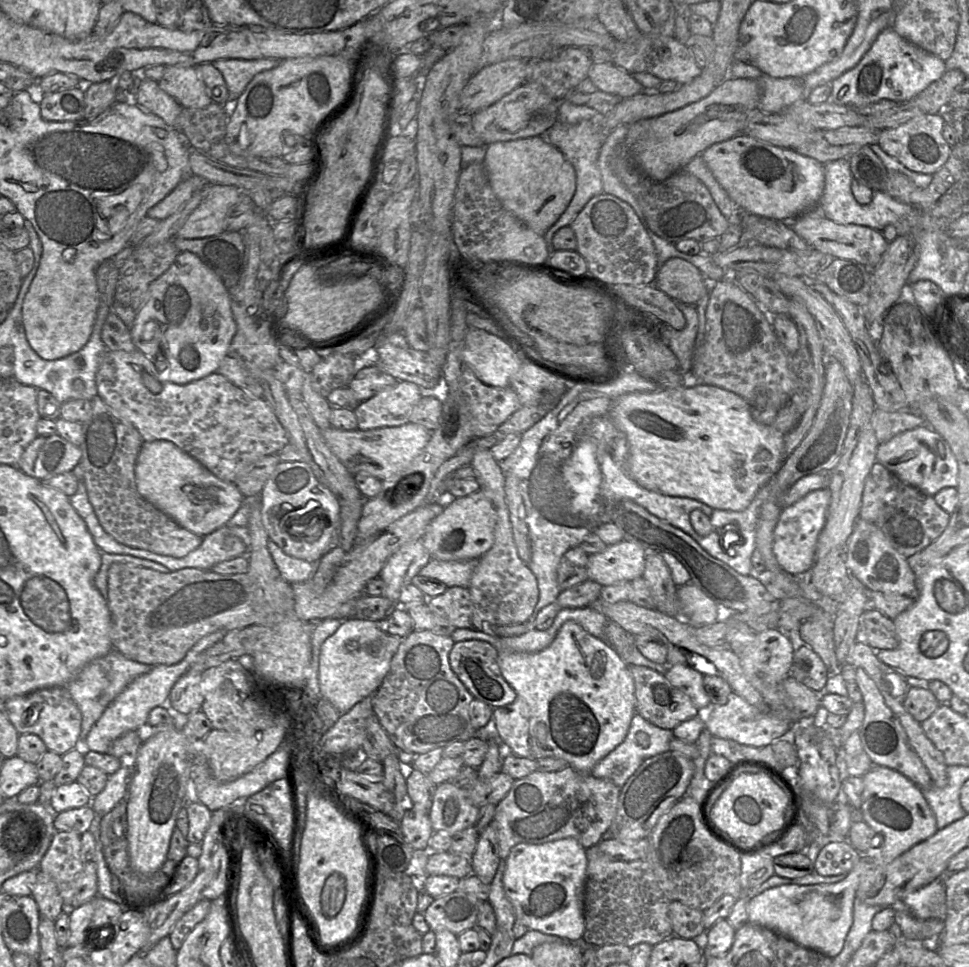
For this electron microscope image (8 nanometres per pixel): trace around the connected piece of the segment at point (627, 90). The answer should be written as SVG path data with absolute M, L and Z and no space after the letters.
M613 62L592 63L588 78L599 90L620 98L629 98L645 90L631 73L617 67Z

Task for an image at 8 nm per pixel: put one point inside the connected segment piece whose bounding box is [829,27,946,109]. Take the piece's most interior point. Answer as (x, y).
(893, 69)

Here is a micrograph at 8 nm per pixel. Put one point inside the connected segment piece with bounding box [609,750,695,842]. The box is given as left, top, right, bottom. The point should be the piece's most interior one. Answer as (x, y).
(660, 781)

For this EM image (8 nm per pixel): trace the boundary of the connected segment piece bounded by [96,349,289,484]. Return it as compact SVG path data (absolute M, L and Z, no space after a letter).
M139 349L131 352L107 350L96 377L98 395L138 429L144 442L171 441L216 477L234 484L240 471L266 455L275 454L289 443L286 430L265 398L249 395L218 372L184 385L175 384L165 378L169 368L158 369L156 365L162 368L162 363L155 364Z

